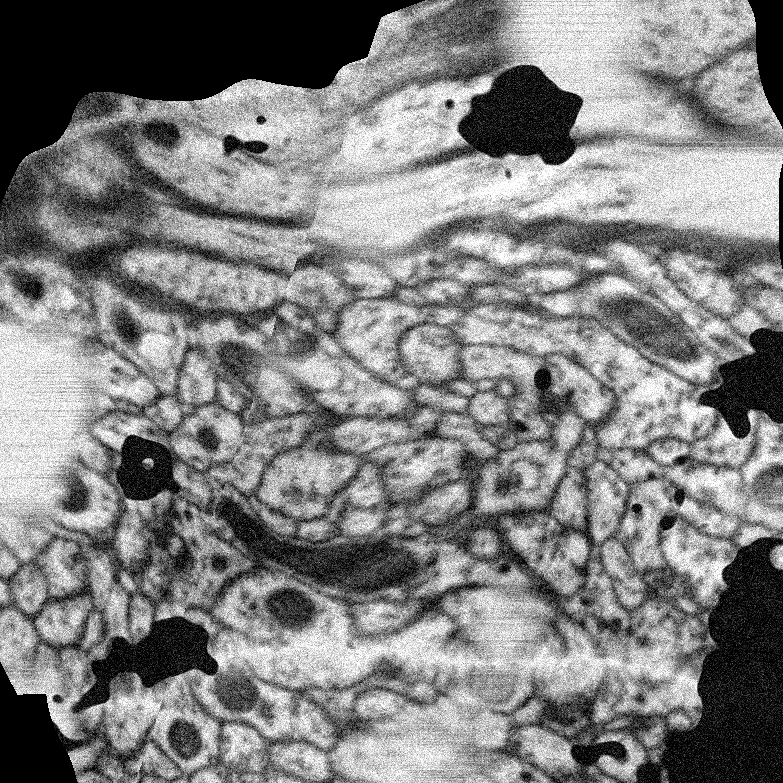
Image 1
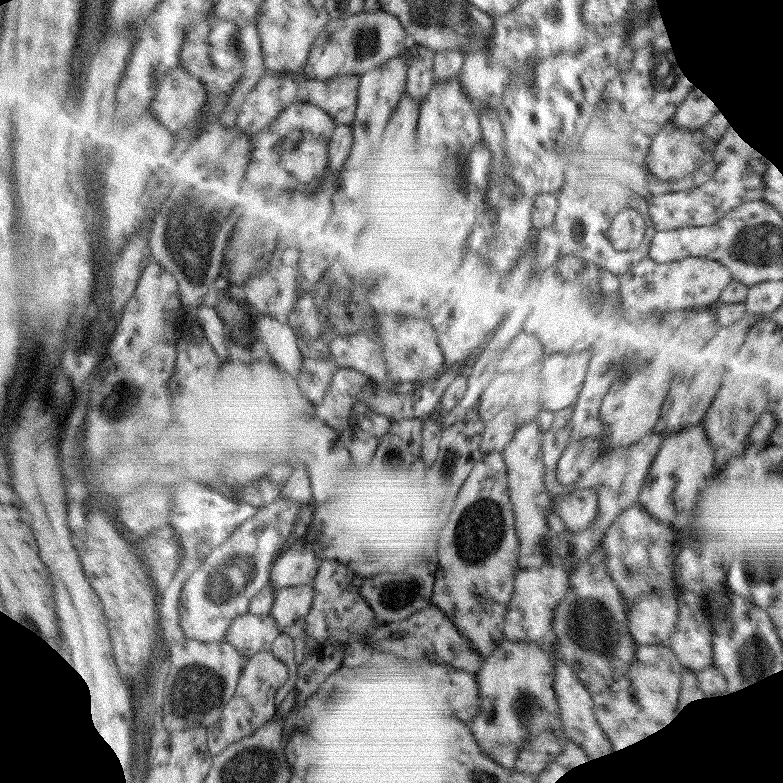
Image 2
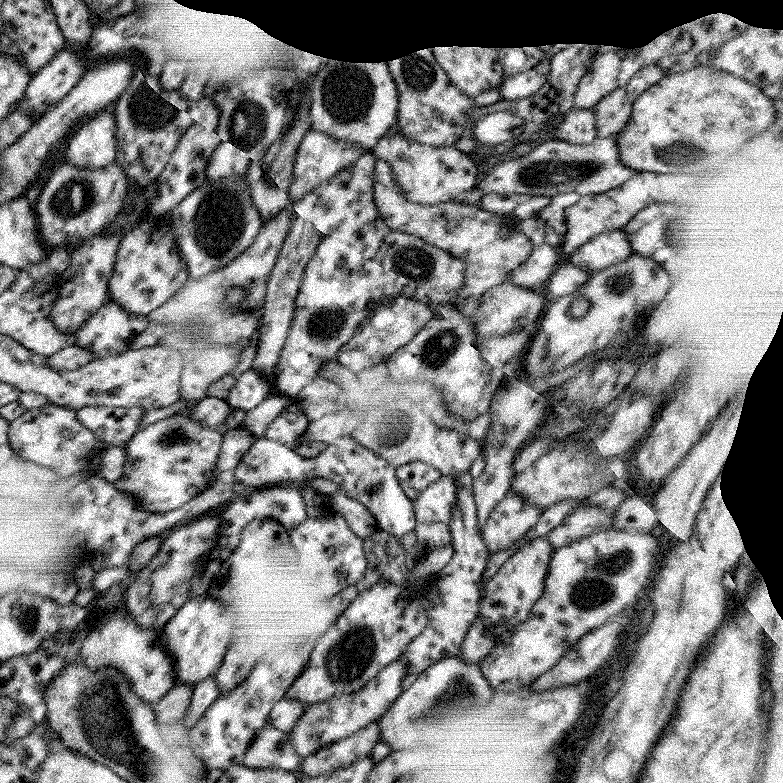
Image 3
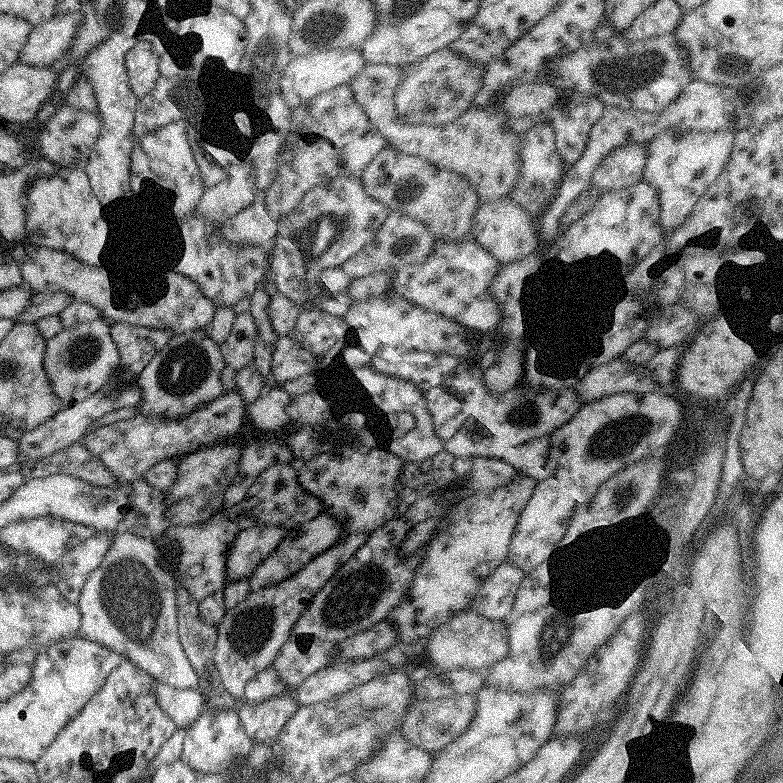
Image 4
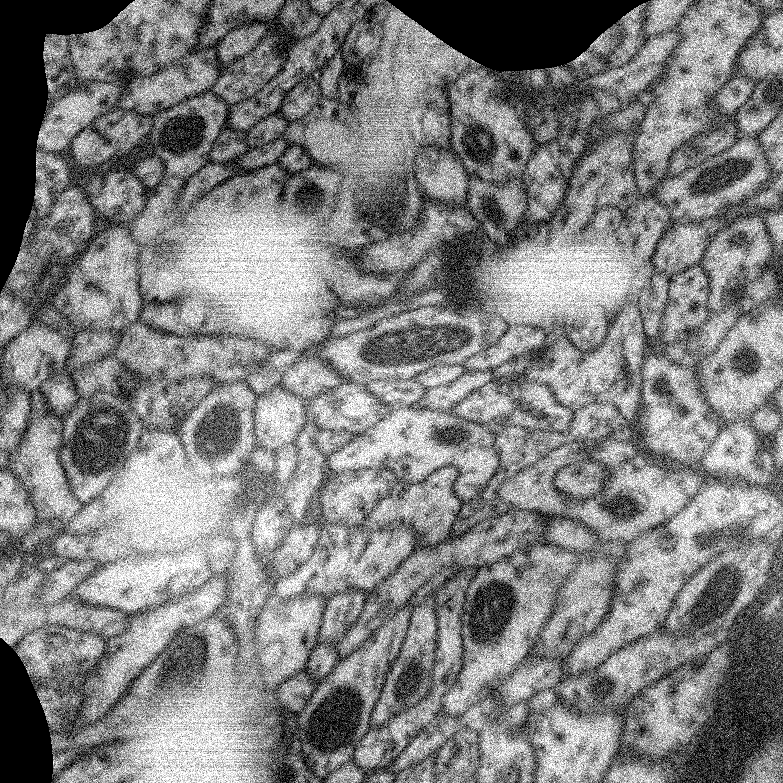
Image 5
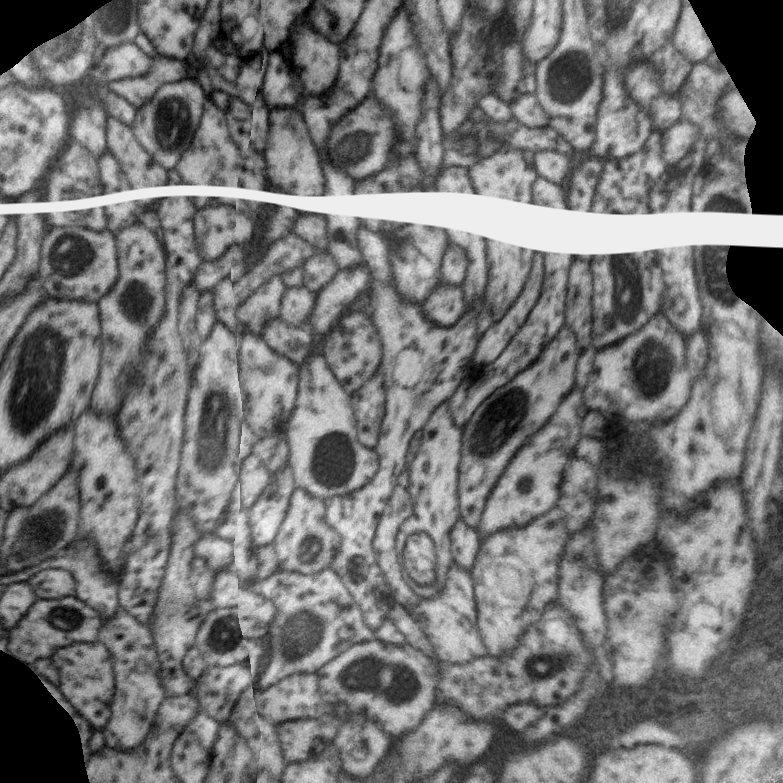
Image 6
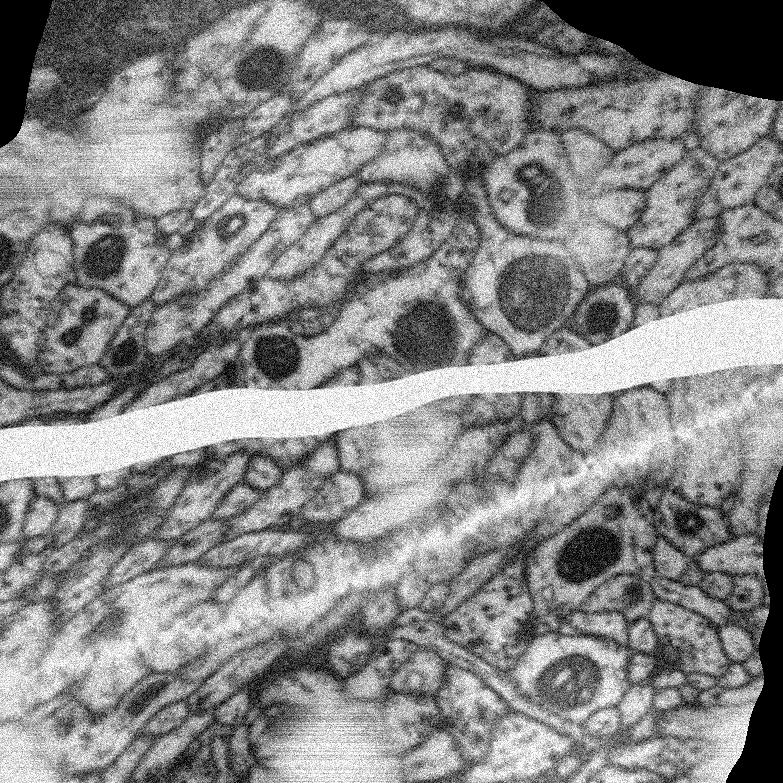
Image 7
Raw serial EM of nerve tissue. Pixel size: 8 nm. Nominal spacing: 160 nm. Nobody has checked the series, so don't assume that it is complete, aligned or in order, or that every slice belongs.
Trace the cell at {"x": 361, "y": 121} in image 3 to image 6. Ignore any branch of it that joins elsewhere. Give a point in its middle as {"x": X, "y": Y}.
{"x": 19, "y": 595}

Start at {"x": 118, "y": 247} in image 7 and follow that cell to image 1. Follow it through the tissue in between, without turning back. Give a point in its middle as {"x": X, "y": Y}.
{"x": 748, "y": 321}

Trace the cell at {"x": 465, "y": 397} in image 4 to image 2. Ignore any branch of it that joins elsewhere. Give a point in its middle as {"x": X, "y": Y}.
{"x": 347, "y": 390}

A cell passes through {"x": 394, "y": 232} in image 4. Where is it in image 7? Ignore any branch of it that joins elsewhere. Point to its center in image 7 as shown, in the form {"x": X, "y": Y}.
{"x": 550, "y": 451}

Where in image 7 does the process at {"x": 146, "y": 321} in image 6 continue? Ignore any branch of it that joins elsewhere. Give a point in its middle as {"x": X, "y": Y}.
{"x": 420, "y": 674}

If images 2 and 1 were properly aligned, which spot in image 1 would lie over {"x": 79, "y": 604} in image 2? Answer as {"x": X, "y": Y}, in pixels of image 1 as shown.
{"x": 216, "y": 208}

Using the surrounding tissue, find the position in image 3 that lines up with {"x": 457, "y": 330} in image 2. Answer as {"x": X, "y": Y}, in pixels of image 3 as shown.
{"x": 290, "y": 505}

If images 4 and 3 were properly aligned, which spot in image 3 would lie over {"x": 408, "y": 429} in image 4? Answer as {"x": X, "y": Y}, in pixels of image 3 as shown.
{"x": 391, "y": 496}

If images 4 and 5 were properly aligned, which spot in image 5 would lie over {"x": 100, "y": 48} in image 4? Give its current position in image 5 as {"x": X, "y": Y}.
{"x": 184, "y": 110}

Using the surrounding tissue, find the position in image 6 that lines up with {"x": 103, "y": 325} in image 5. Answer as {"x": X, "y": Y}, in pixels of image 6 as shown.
{"x": 96, "y": 167}

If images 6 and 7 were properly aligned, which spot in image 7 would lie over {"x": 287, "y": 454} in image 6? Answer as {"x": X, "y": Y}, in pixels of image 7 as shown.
{"x": 444, "y": 485}

